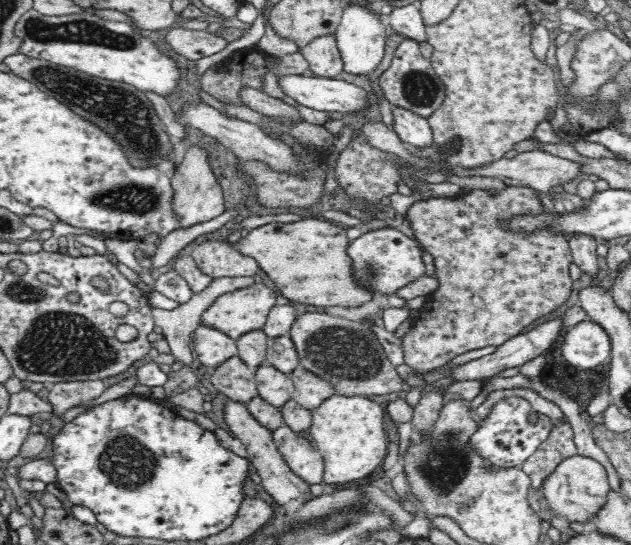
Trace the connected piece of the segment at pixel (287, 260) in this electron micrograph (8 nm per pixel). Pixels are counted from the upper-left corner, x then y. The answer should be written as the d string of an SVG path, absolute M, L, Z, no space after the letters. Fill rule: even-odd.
M305 217L302 222L271 222L244 232L236 247L243 255L256 259L288 300L317 307L359 307L371 301L374 292L355 281L347 245L349 241L343 227L325 219Z

